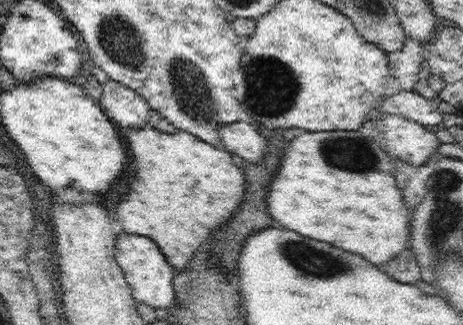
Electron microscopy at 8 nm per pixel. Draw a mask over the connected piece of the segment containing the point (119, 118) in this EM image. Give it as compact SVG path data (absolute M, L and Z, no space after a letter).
M110 78L102 85L99 103L111 121L125 129L141 129L148 124L151 109L143 97Z

